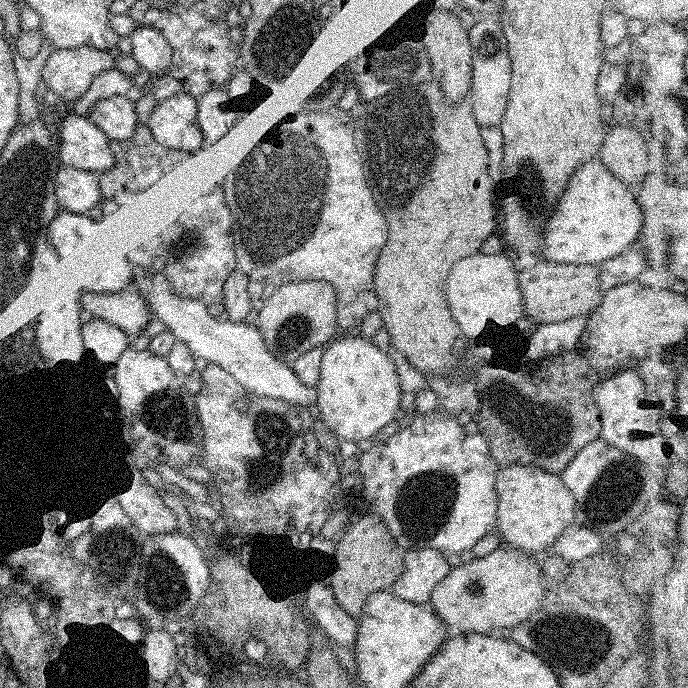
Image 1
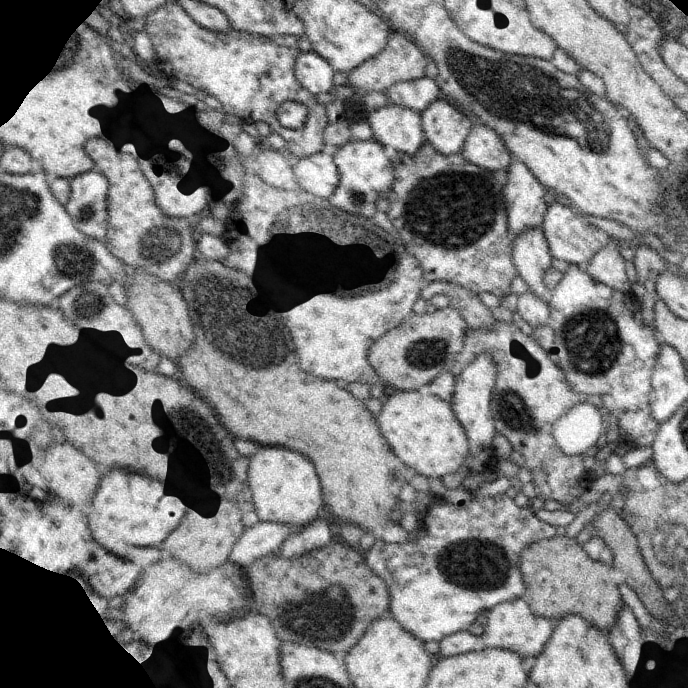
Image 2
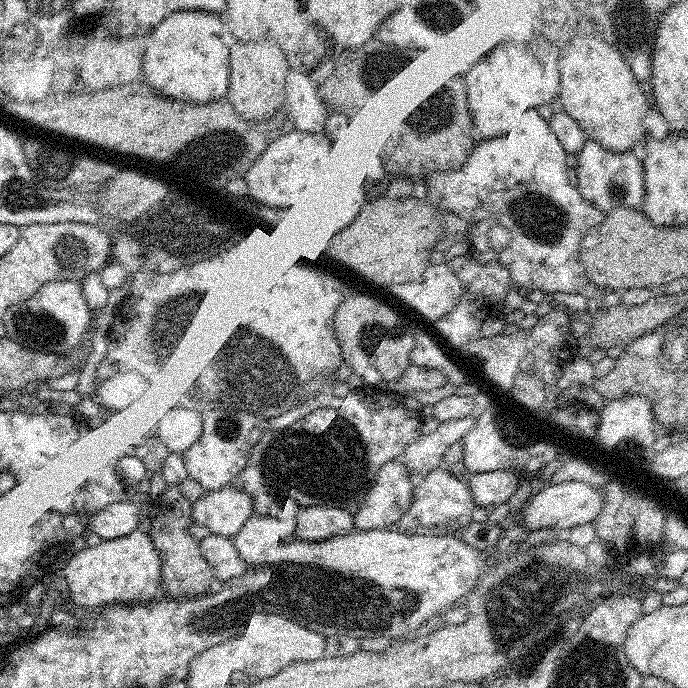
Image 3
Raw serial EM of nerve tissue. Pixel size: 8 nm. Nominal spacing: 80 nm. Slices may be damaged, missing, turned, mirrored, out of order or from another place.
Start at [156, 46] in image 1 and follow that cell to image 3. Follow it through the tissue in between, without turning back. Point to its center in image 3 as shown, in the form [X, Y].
[115, 520]

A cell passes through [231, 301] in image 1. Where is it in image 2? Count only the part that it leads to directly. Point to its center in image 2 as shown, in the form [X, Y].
[477, 315]

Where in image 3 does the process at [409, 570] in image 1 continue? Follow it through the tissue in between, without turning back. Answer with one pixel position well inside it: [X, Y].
[606, 179]

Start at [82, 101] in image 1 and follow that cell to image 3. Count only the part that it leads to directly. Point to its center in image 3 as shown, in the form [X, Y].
[222, 553]

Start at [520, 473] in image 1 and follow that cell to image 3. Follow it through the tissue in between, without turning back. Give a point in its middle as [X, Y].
[507, 92]

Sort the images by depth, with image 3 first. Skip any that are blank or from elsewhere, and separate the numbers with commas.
3, 2, 1

